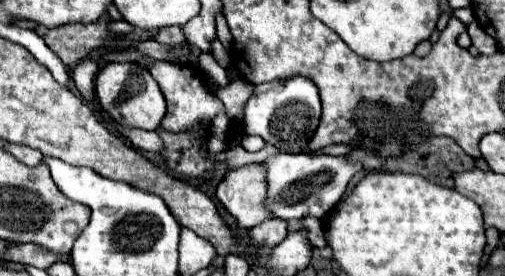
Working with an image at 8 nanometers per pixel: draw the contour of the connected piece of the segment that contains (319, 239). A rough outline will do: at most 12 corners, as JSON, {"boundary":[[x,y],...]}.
{"boundary":[[304,217],[308,241],[314,247],[326,247],[320,219]]}

